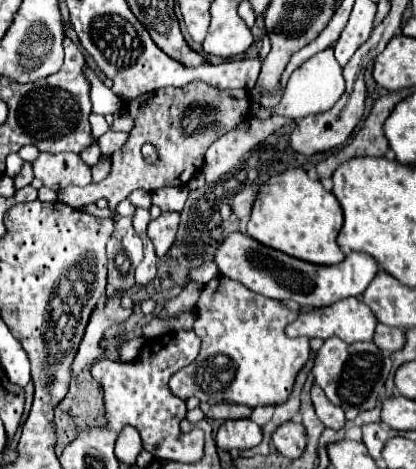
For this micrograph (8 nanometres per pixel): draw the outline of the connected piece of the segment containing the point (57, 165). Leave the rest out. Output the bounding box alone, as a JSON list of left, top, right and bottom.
[33,151,91,193]

